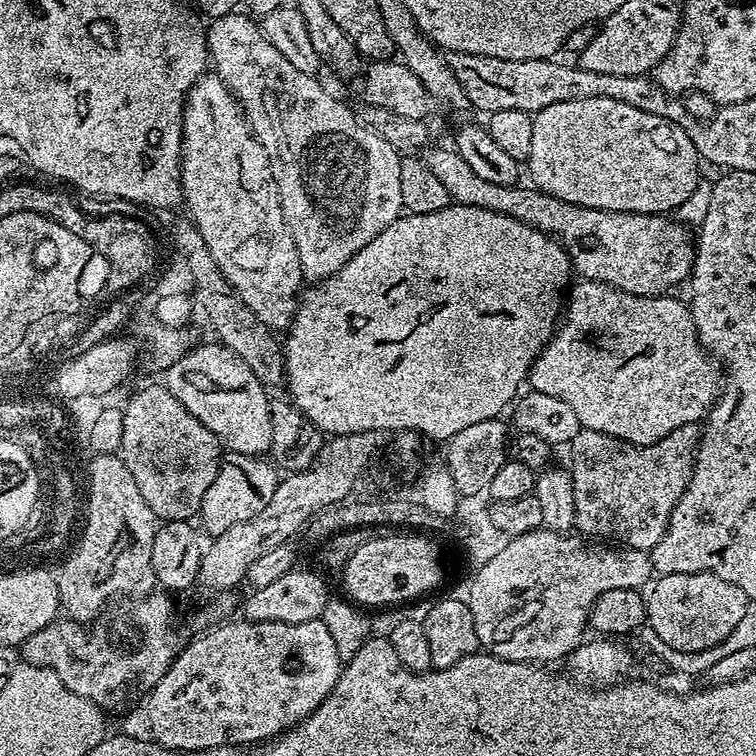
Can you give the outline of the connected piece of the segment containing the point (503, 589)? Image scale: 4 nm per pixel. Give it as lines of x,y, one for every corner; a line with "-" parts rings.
536,528
534,531
528,531
526,534
511,537
504,548
500,550
495,558
491,558
481,569
474,572
472,585
468,588
466,599
470,610
474,614
474,630
478,630
480,647
485,653
497,656
503,660
513,660
519,664
529,662
548,662
544,660
556,660
559,656
567,657
577,644
581,643
584,632
584,624
589,623
592,604
606,590
626,590
627,588
643,589
643,584
647,585
653,579
651,557
643,549
622,549
610,546
598,546
600,548
590,548
580,544
574,536
550,531
547,528

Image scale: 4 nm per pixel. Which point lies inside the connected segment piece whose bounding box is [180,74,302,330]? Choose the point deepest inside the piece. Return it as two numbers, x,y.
226,179

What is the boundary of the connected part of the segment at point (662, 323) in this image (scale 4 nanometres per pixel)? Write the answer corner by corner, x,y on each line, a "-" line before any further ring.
581,279
580,284
573,283
568,296
568,321
547,337
546,343
536,354
536,359
532,361
532,366
528,370
526,377
531,391
548,394
553,398
560,398
568,402
574,414
580,420
584,428
589,428
602,434
610,434
618,437
619,440
628,440
632,444
653,444
658,442
663,436
669,436
674,430
685,426
695,425
695,420
705,415
711,409
718,396
718,368
715,363
706,355
700,347
699,340
696,339
696,327
692,325
692,313
689,305
680,300
675,300
672,294
662,296
635,296
629,292
623,292
617,288
611,288
609,284
600,284
596,280

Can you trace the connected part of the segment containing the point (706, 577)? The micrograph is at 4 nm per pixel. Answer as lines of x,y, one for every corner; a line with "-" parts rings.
709,572
660,576
651,588
652,593
646,596
646,622
654,628
657,637
674,650
700,651
718,646
741,621
750,603
748,596
742,594
738,586

